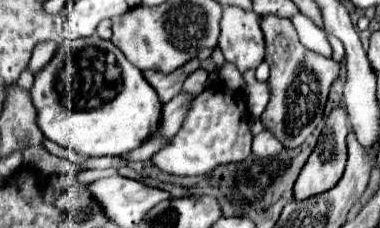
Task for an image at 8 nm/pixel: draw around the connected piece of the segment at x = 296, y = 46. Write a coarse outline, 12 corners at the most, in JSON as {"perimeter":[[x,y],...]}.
{"perimeter":[[263,16],[271,100],[261,122],[297,148],[339,74],[291,20]]}

